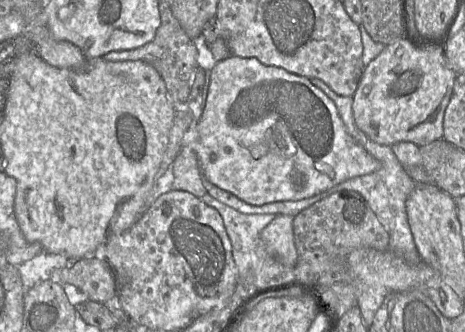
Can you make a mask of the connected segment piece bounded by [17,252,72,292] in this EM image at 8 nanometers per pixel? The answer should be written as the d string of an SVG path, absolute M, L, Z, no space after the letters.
M42 252L18 267L19 276L26 290L50 278L53 270L68 267L72 260L62 254Z

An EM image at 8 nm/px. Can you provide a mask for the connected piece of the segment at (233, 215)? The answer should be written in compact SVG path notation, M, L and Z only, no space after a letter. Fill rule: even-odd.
M208 193L201 200L208 206L216 209L223 219L224 226L232 244L233 259L238 270L238 281L235 292L241 299L248 293L260 289L301 285L295 279L294 268L286 268L278 262L261 240L261 231L274 220L275 215L244 214L218 201Z

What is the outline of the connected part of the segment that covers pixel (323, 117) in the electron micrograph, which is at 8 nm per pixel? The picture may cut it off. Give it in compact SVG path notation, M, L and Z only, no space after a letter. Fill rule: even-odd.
M230 55L216 63L211 70L208 95L197 130L195 152L202 175L254 206L312 197L380 168L379 161L348 133L335 103L321 89L307 77L264 65L256 58Z

